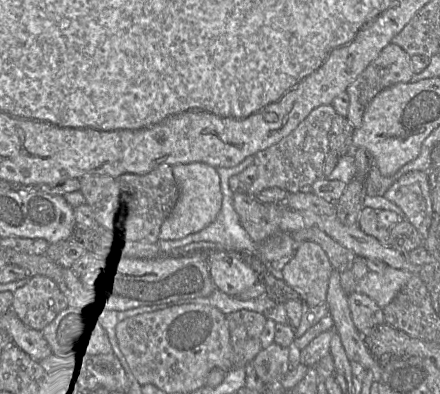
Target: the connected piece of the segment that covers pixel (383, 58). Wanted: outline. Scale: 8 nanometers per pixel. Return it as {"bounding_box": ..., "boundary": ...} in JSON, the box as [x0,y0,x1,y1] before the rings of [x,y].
{"bounding_box":[346,42,413,129],"boundary":[[[390,42],[346,89],[349,108],[346,116],[356,129],[370,101],[382,90],[396,84],[408,83],[413,76],[411,56]]]}

